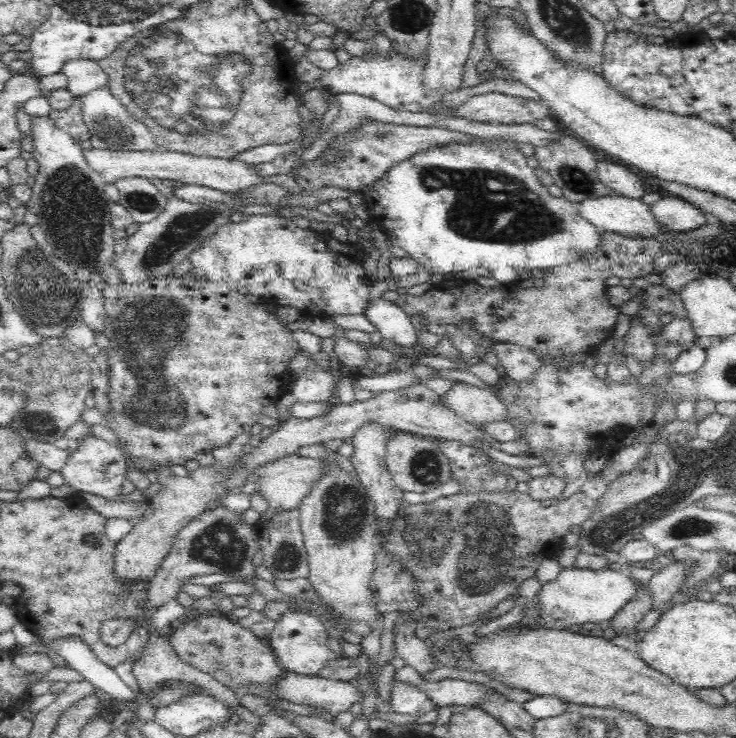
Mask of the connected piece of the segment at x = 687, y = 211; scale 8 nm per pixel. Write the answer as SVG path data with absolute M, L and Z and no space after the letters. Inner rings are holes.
M670 198L660 200L652 206L658 220L666 223L667 228L685 232L699 229L708 222L708 212L704 212L698 205L686 202L682 198Z

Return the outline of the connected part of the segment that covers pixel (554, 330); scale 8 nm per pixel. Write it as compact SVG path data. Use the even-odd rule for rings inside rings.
M605 234L605 244L601 247L601 250L597 253L597 255L592 256L588 262L570 264L570 266L565 266L562 268L550 268L550 270L546 269L544 271L544 288L542 290L534 290L533 288L520 288L517 286L513 286L512 284L501 284L500 286L492 289L488 289L486 287L482 287L478 285L474 280L468 280L463 278L458 282L458 279L453 280L453 283L449 281L442 281L437 285L432 286L423 294L409 294L405 293L403 295L399 295L396 303L400 308L404 309L404 312L414 320L414 323L419 325L419 322L424 322L427 320L432 324L440 324L440 326L444 326L444 324L450 324L450 326L454 326L454 328L458 328L460 324L464 324L464 322L471 322L472 326L470 330L474 330L480 338L486 338L488 342L490 342L491 346L497 346L498 344L510 344L514 346L526 347L529 348L538 358L566 358L566 356L580 356L580 354L591 354L593 351L596 351L599 348L600 342L607 338L613 338L614 326L618 324L618 318L620 318L620 310L618 307L615 307L607 297L607 285L604 283L606 278L610 278L610 276L618 276L622 278L640 278L640 276L646 277L649 274L655 272L654 268L656 268L656 260L658 258L662 258L666 252L664 252L664 246L660 242L657 241L640 241L635 239L630 239L626 237L622 237L614 234Z

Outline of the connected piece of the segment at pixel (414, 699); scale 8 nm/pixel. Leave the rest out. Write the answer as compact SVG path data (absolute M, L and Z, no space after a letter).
M395 683L391 704L392 711L398 714L408 714L417 719L436 710L435 703L430 702L419 690Z

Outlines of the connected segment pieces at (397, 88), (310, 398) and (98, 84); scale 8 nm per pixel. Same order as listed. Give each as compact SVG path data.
M393 51L391 52L390 57L388 58L381 57L377 53L371 57L356 56L356 57L350 58L350 60L348 60L348 62L346 62L346 64L344 65L339 64L337 67L333 69L324 71L323 75L320 75L320 77L318 78L318 82L320 82L320 84L324 88L327 88L332 96L335 96L335 95L340 96L342 94L360 94L361 96L368 96L368 98L372 98L373 100L378 100L379 102L382 102L383 104L386 104L387 106L390 106L391 108L396 108L396 110L407 111L407 112L421 112L426 108L432 107L433 105L437 104L440 101L440 97L438 97L438 95L430 95L430 93L424 93L424 91L422 91L421 89L421 86L419 85L419 76L421 73L422 63L423 63L423 60L422 62L418 62L418 64L411 64L411 62L405 62L405 60L402 60L401 58L397 58L397 56L395 56L395 52Z
M319 366L314 371L306 371L290 391L296 403L322 403L334 397L336 380L330 375L332 371L333 367L328 373Z
M72 60L62 68L67 76L67 89L76 98L84 98L102 88L108 88L110 77L104 69L94 61Z

